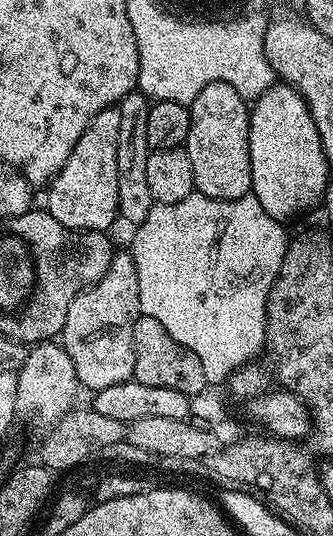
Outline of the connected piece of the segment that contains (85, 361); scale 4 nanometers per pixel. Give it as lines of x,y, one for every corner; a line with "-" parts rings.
113,253
106,276
84,289
73,300
64,321
62,345
74,364
76,381
83,389
85,386
89,392
95,392
132,378
134,324
141,313
138,272
131,253

